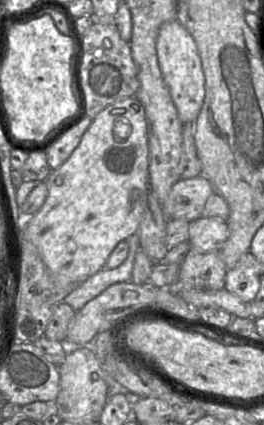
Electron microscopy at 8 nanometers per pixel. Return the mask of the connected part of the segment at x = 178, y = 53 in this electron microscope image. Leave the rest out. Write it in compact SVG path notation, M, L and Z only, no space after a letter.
M177 19L165 22L159 29L156 50L163 79L169 89L182 124L194 123L205 97L205 77L197 45L192 35Z

